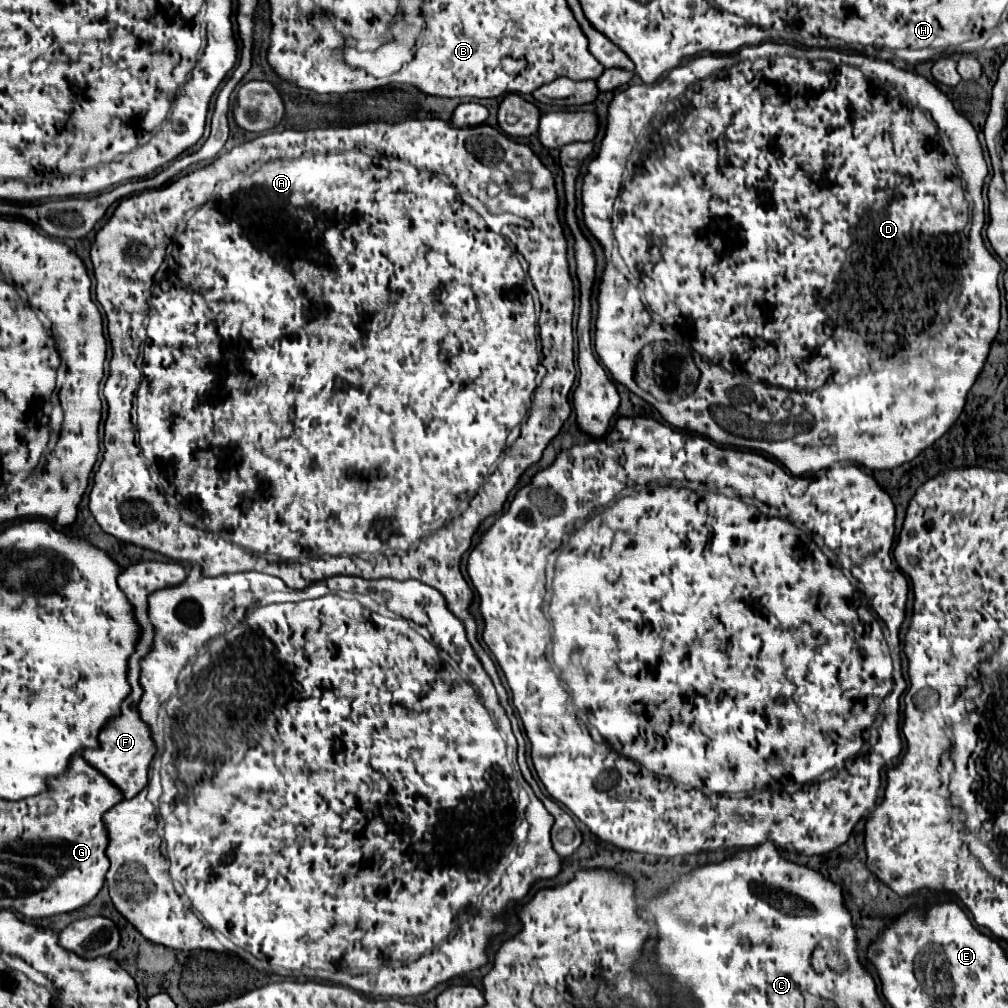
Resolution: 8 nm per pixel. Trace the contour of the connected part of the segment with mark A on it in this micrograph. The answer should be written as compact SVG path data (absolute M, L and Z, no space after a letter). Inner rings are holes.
M426 118L426 120L406 120L406 122L398 122L398 124L366 122L366 124L356 124L356 126L348 126L348 128L314 128L314 130L268 132L264 136L258 136L258 138L250 140L250 142L242 142L242 144L234 146L228 154L220 154L208 166L198 168L198 170L194 170L194 172L190 172L186 176L180 176L178 180L166 184L164 188L146 190L146 192L140 192L140 194L134 194L134 196L122 200L118 204L118 208L114 210L114 214L108 218L108 222L96 232L96 240L92 244L90 256L92 256L92 264L94 264L96 298L98 298L98 302L102 304L102 308L106 312L108 336L110 336L110 342L112 342L110 376L108 376L108 380L104 384L104 398L108 402L108 418L106 418L106 434L104 434L104 448L106 448L106 452L104 452L104 462L100 464L98 472L94 474L94 486L92 486L92 492L90 492L90 512L94 514L94 518L100 524L100 528L104 532L116 536L122 542L130 542L130 544L136 544L136 546L160 552L160 554L164 554L164 556L168 556L172 560L178 560L178 562L200 564L204 576L220 576L220 574L228 574L228 572L250 572L250 570L254 570L254 572L264 572L264 574L272 574L272 576L282 578L286 582L286 586L292 588L292 590L304 590L304 588L308 588L316 580L324 580L328 576L338 576L338 574L350 574L350 576L360 576L360 578L392 578L392 580L416 578L416 580L420 580L420 582L436 588L446 598L450 612L464 624L466 634L468 634L468 642L472 644L476 656L480 658L484 670L488 672L488 676L492 678L492 682L494 682L494 686L498 690L500 704L506 708L506 714L508 714L508 718L512 722L514 736L518 740L518 764L520 764L522 776L532 786L534 794L540 798L540 802L546 806L546 810L554 816L554 826L552 826L552 846L554 846L554 850L560 856L572 854L580 846L582 834L580 834L578 826L574 824L574 820L570 818L570 814L566 814L558 806L556 800L548 798L542 792L542 788L538 786L538 782L534 780L532 772L526 766L526 758L524 758L524 746L526 746L524 744L524 736L520 732L520 726L518 726L518 720L516 720L516 714L514 714L514 707L510 703L509 695L504 690L501 679L498 678L497 666L494 666L494 662L490 660L490 656L486 654L486 650L480 646L480 642L476 638L476 622L468 614L468 606L472 602L472 590L468 588L466 580L460 574L460 558L470 548L472 534L478 530L480 522L486 516L502 510L502 506L504 506L510 490L516 486L516 482L522 476L522 472L530 464L534 464L534 462L540 460L544 448L560 432L560 428L564 426L564 422L568 420L568 416L572 412L570 402L568 402L568 394L570 394L572 384L574 384L576 378L574 363L575 337L574 330L572 330L574 280L572 280L572 274L570 274L570 268L568 268L568 242L566 242L566 234L564 234L564 228L562 228L562 222L560 222L560 214L558 214L558 194L556 194L556 182L554 182L552 172L540 162L540 158L526 144L518 144L518 142L510 140L506 134L500 134L496 128L492 128L488 124L480 124L480 126L474 126L474 128L456 128L456 126L452 126L452 124L448 124L448 122L440 120L440 118ZM516 176L520 176L520 178L526 176L526 180L532 182L532 188L530 188L528 194L516 194L513 191L510 184L516 184L516 180L518 180ZM491 183L496 183L501 189L496 197L488 195L487 187ZM128 240L140 240L140 244L152 248L152 252L148 254L148 260L144 260L144 264L136 264L136 260L130 260L130 262L124 260L124 244L128 244ZM516 248L520 248L520 254L524 256L528 264L525 268L526 276L528 277L525 277L525 279L531 279L535 289L534 294L526 290L527 282L525 282L525 279L522 280L522 266L520 266L518 250ZM298 260L310 260L310 262L314 262L318 266L298 266ZM538 364L546 368L546 375L537 387L536 374L538 374ZM134 392L136 392L138 420L140 420L138 422L138 446L134 442L132 420L130 420L130 408L132 408Z

